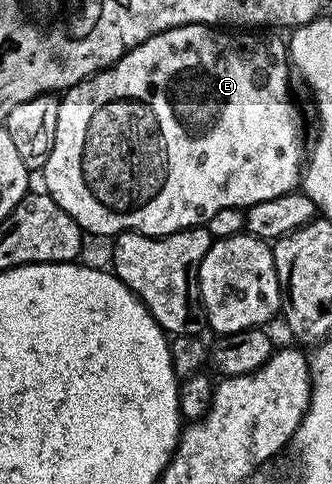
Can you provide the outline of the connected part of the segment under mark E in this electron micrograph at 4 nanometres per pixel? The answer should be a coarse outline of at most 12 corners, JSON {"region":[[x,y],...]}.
{"region":[[169,28],[59,98],[46,194],[160,238],[288,194],[286,41]]}

